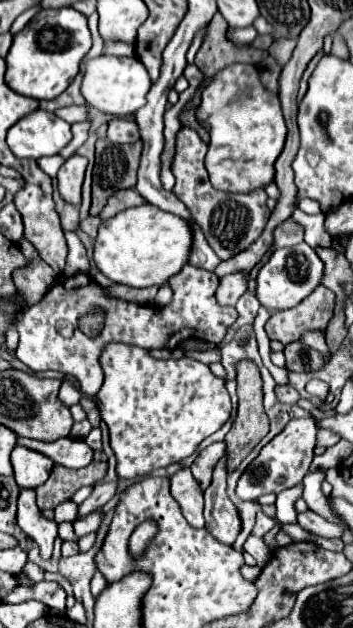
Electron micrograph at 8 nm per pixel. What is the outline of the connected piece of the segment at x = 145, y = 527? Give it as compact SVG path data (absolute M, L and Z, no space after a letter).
M143 521L129 539L129 555L141 559L155 535L157 535L157 525L153 521Z

